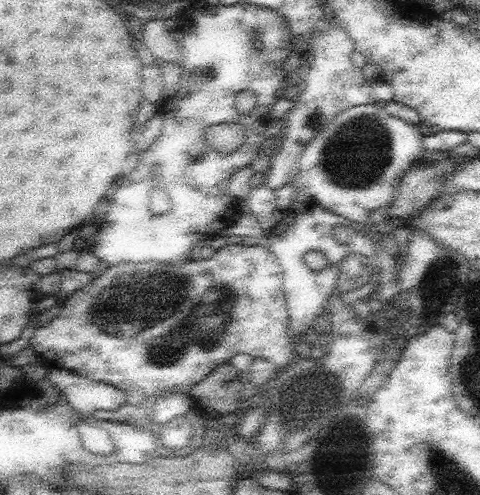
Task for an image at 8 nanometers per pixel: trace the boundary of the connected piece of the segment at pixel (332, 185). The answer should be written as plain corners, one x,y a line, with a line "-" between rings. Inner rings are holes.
376,103
365,106
353,106
337,115
327,126
321,129
305,146
299,172
293,177
290,184
297,192
304,190
309,193
312,200
327,210
333,211
348,218
355,224
370,225
373,210
385,209
394,202
398,186
402,182
405,172
418,162
423,154
425,128
392,115
385,108
380,108

